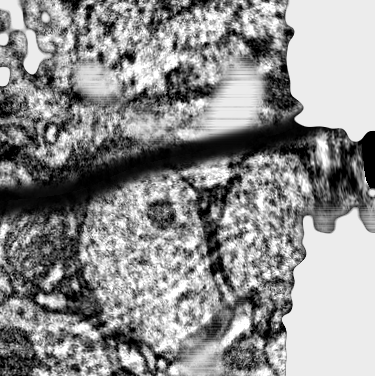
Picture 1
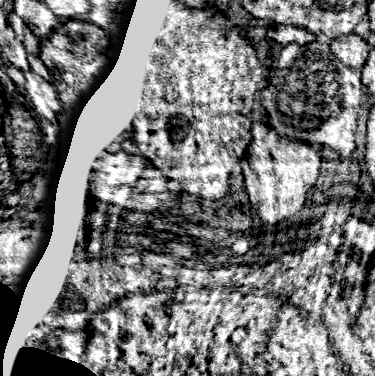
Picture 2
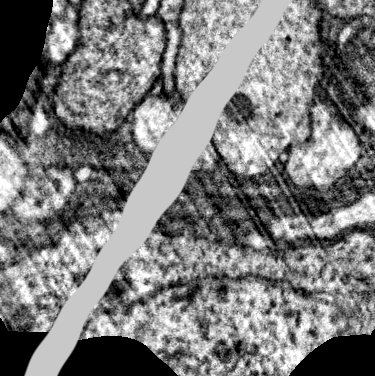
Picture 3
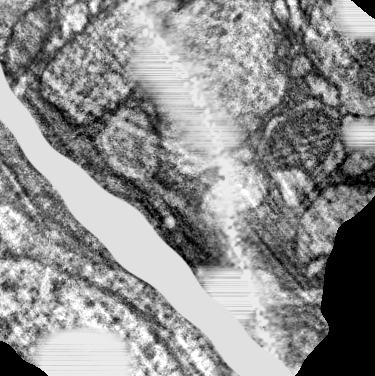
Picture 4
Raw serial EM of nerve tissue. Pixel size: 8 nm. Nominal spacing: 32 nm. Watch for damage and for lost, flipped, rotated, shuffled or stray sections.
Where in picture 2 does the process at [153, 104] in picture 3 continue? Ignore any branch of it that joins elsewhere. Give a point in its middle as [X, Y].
[127, 184]

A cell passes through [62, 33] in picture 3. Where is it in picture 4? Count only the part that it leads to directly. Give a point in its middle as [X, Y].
[75, 19]

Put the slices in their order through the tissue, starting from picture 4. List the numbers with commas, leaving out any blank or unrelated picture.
4, 2, 1, 3

